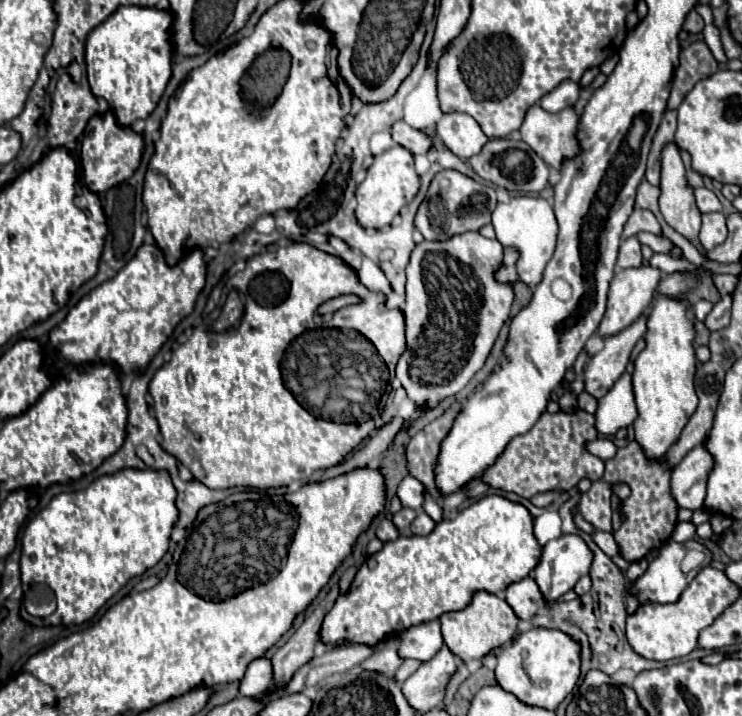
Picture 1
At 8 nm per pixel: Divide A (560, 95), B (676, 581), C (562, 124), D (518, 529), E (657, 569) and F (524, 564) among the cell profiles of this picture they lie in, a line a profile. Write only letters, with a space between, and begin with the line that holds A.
A
B E
C
D F

